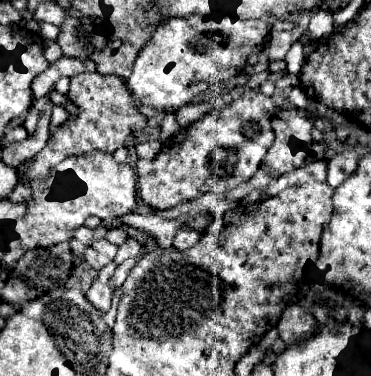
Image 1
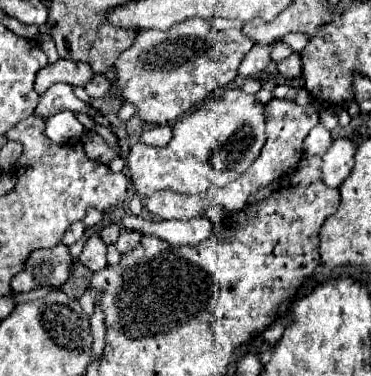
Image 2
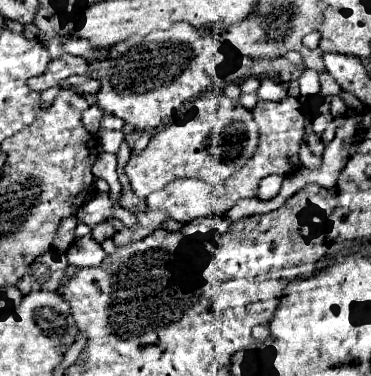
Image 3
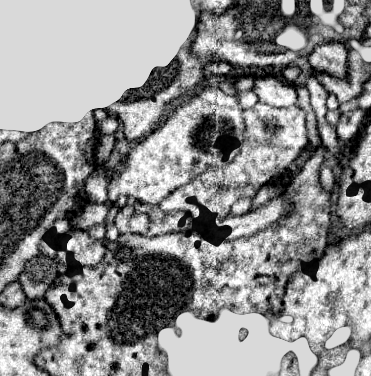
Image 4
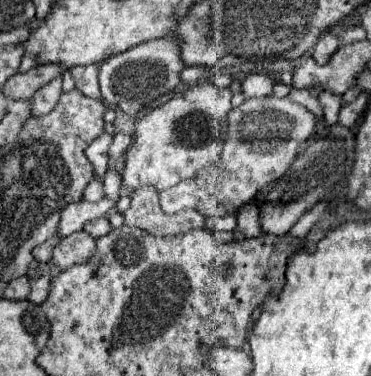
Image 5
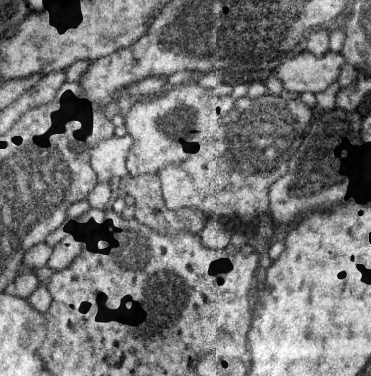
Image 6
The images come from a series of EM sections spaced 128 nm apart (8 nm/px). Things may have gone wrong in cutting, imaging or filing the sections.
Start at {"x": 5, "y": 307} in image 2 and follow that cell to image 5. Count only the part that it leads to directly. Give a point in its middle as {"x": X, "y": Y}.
{"x": 17, "y": 290}

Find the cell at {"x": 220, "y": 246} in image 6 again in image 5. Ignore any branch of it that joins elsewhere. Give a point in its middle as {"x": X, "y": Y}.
{"x": 227, "y": 224}

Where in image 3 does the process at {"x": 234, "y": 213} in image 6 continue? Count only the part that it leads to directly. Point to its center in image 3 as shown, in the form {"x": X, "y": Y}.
{"x": 281, "y": 124}

